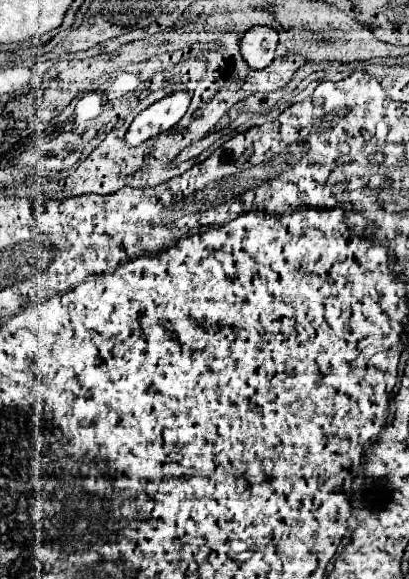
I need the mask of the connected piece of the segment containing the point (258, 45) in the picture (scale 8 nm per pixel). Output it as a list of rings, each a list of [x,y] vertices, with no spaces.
[[[257,25],[255,29],[247,29],[239,41],[239,49],[247,65],[251,69],[265,69],[275,57],[277,39],[277,31],[271,27]]]

